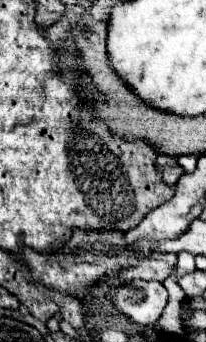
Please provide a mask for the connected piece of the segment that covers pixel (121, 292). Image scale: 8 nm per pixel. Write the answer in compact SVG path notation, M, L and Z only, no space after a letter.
M133 279L131 283L119 285L115 289L111 303L129 321L139 325L153 325L167 305L167 289L159 281Z

